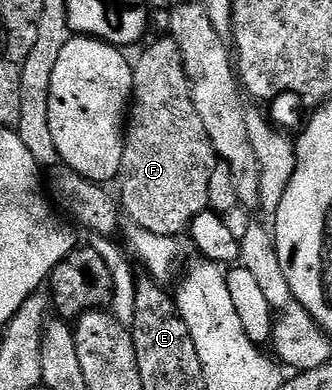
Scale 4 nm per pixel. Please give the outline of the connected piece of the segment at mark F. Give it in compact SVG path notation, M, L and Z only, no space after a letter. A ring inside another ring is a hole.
M164 37L160 43L155 43L143 56L133 63L135 69L135 93L133 102L129 108L129 122L125 127L125 142L123 145L123 169L121 172L121 184L123 183L123 195L121 194L121 203L125 208L126 214L131 214L131 219L135 222L134 226L140 231L148 231L149 233L157 233L158 235L170 235L179 237L179 234L186 232L190 228L191 223L200 213L211 207L211 194L209 193L209 183L213 181L213 173L215 172L215 164L217 156L215 154L215 146L211 143L210 136L205 131L205 125L201 121L201 117L195 108L195 102L191 99L191 82L187 79L187 69L183 64L183 57L179 52L179 46L175 44L174 39Z

